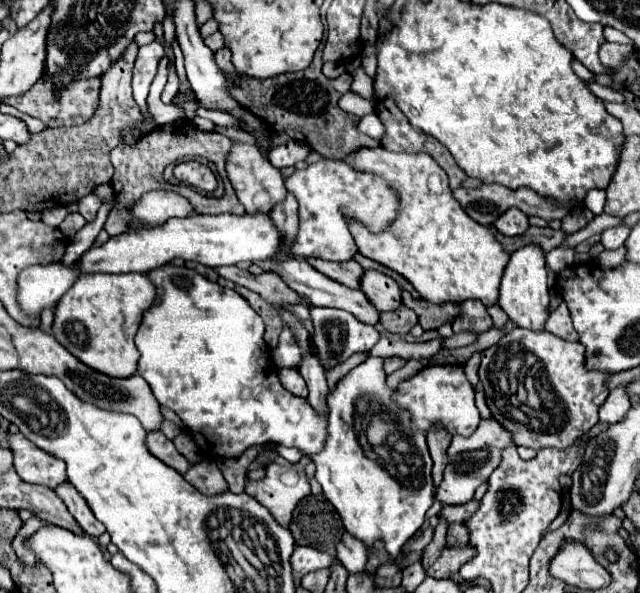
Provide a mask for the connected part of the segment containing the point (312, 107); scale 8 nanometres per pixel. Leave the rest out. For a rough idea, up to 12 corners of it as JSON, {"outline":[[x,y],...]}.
{"outline":[[323,61],[267,81],[231,95],[323,157],[381,143],[337,103],[353,77]]}

